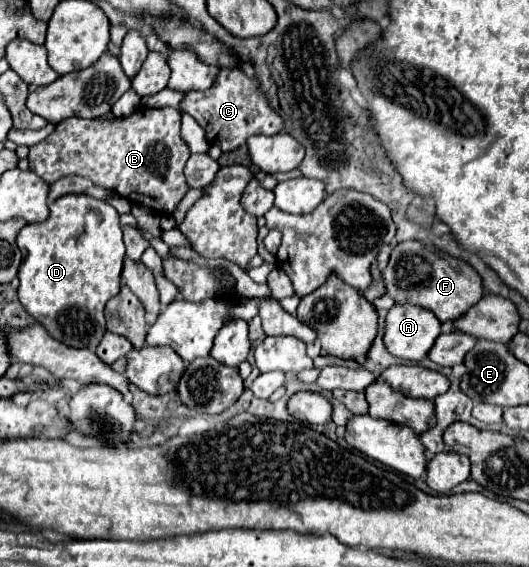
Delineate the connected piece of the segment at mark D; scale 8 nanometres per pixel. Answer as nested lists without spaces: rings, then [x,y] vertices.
[[[65,195],[51,203],[49,209],[46,221],[27,223],[17,235],[17,245],[23,253],[23,263],[19,267],[19,301],[23,309],[53,335],[53,339],[69,347],[93,351],[107,331],[103,317],[105,303],[119,293],[119,275],[125,255],[119,213],[105,201],[89,195]]]

